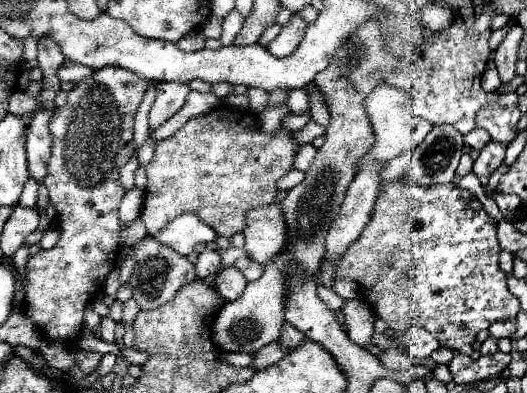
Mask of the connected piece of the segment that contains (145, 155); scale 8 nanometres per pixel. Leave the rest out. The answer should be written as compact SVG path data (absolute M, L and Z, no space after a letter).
M150 131L145 144L143 144L143 146L141 146L141 148L138 150L139 163L143 166L147 166L152 161L153 154L154 147L152 141L152 132Z

